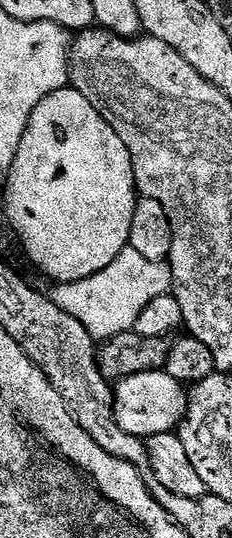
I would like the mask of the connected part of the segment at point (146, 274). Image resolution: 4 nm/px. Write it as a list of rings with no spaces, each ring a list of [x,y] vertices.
[[[126,246],[122,249],[122,253],[118,253],[118,257],[114,257],[114,261],[110,261],[110,265],[106,265],[106,269],[102,269],[82,281],[56,283],[53,288],[50,296],[54,305],[58,305],[75,320],[80,321],[96,341],[103,341],[118,333],[133,330],[139,315],[142,314],[142,309],[146,309],[146,305],[150,305],[150,301],[154,301],[154,297],[162,297],[171,292],[172,271],[168,268],[167,262],[149,261],[148,258],[142,257],[142,253],[138,253],[138,249]]]

